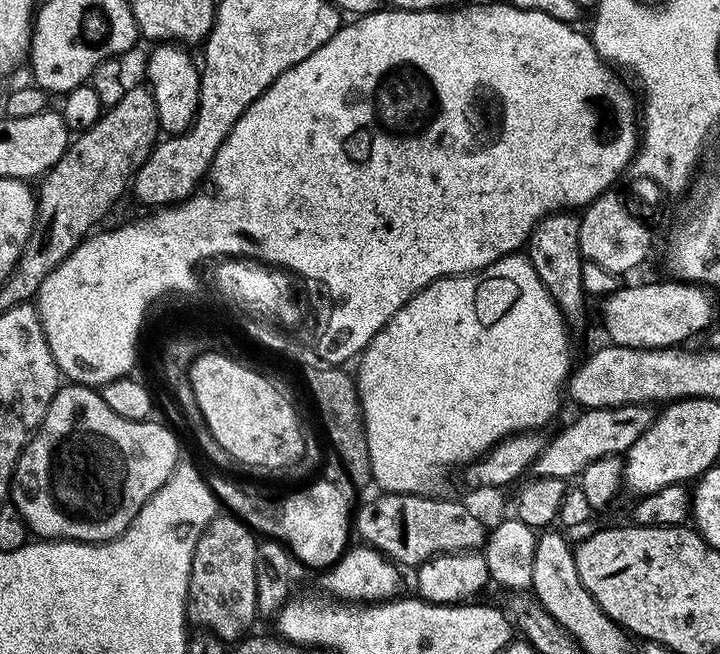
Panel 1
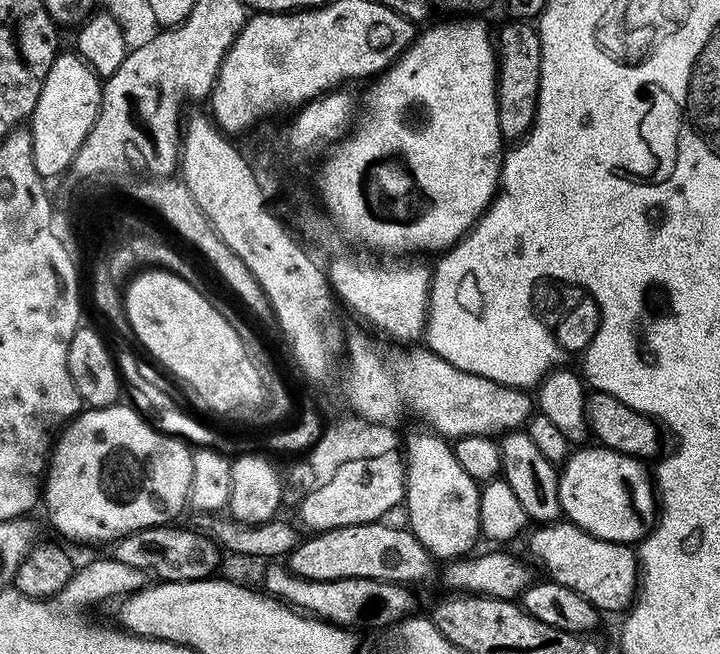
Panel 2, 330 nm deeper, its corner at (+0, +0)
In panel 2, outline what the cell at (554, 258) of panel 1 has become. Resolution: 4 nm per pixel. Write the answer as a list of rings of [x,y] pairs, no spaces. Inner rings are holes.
[[[510,20],[496,37],[496,102],[501,137],[514,142],[532,126],[536,116],[537,90],[540,88],[541,48],[535,27],[522,20]]]

